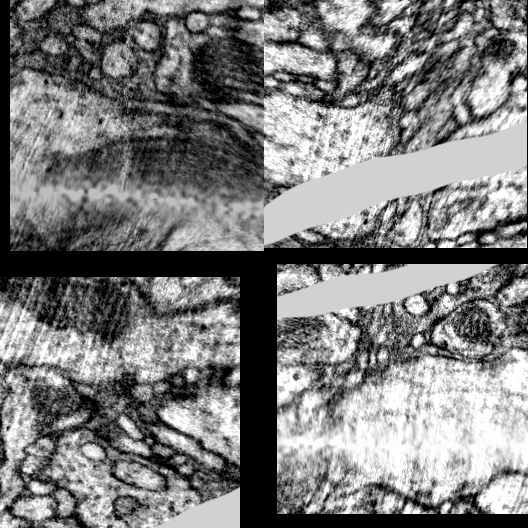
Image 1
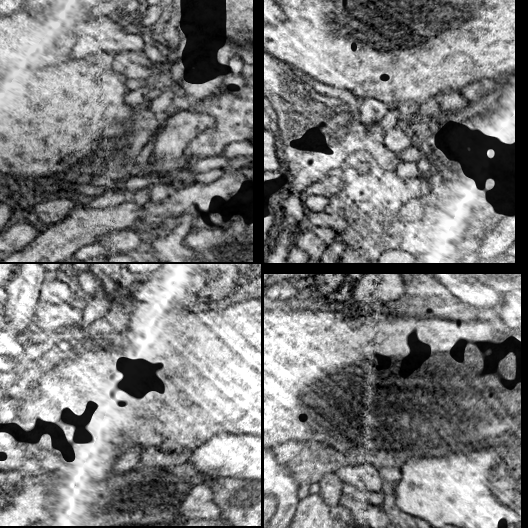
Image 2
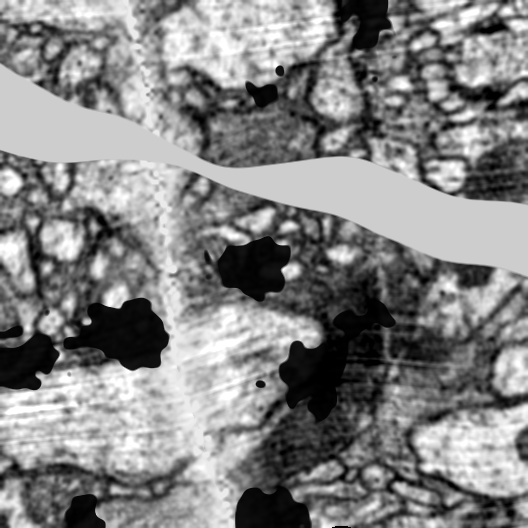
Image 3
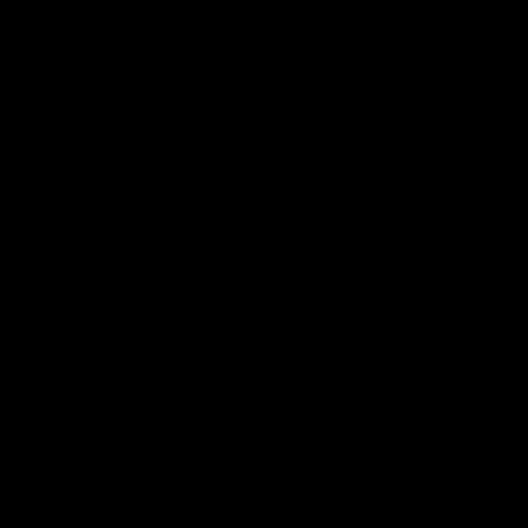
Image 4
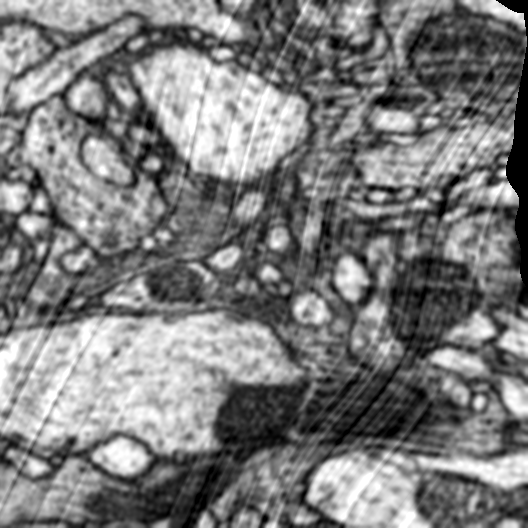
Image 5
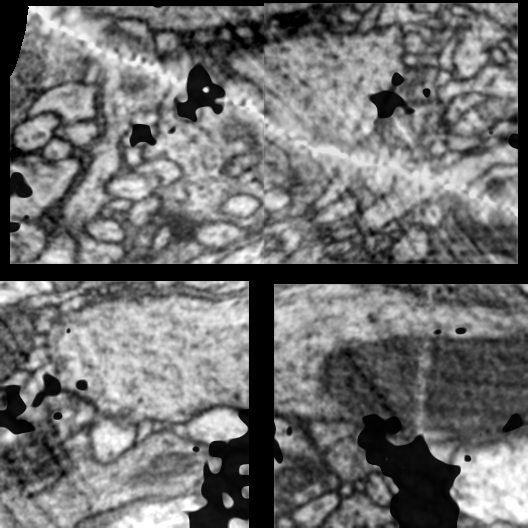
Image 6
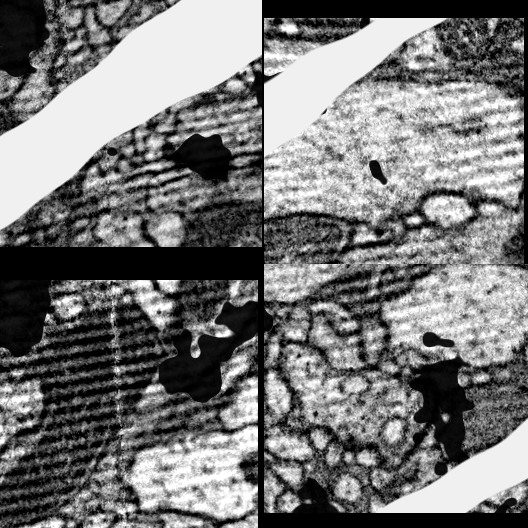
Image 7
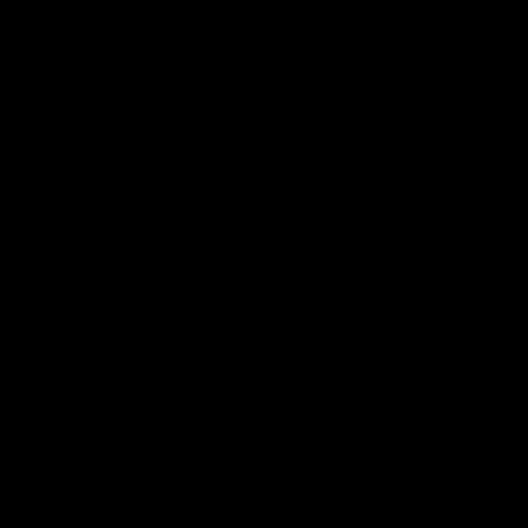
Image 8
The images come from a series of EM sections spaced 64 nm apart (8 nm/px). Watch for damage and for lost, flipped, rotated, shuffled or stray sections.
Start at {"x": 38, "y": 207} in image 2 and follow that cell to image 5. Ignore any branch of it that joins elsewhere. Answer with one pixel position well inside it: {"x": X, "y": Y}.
{"x": 278, "y": 239}

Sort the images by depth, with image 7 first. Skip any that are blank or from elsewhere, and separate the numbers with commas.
7, 3, 5, 1, 6, 2

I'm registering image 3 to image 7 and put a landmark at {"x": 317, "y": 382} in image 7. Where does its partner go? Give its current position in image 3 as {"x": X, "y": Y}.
{"x": 92, "y": 168}

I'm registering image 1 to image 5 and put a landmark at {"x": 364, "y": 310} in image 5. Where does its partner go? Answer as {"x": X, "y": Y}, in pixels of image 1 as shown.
{"x": 162, "y": 61}

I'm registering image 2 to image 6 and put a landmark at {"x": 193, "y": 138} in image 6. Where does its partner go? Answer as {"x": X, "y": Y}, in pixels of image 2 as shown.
{"x": 365, "y": 195}

